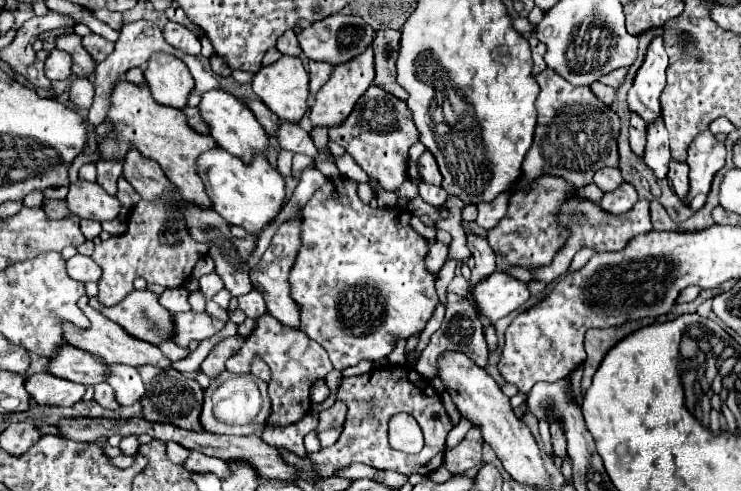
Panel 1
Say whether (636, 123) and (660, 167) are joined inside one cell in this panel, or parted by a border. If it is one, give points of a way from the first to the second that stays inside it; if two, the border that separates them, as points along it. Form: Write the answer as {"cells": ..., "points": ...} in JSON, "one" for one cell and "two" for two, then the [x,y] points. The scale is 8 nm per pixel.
{"cells":"two","points":[[643,156],[644,149],[646,146],[647,122]]}

